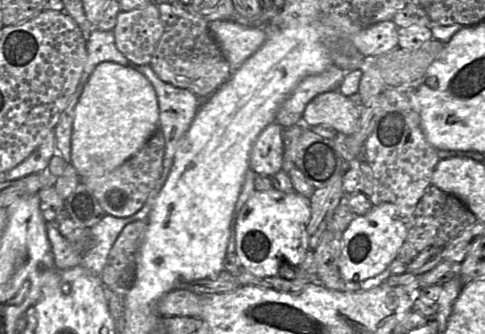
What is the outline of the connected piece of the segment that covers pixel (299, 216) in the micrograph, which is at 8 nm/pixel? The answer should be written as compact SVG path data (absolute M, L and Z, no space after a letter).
M275 188L255 190L239 212L235 224L235 253L241 268L257 276L274 277L278 276L282 264L299 266L309 250L307 227L310 218L310 198Z

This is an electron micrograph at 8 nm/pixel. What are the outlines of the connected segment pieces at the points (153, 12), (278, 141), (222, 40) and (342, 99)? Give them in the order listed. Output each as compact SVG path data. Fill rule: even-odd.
M158 4L120 12L113 29L117 49L135 65L149 64L165 31Z
M272 122L256 138L250 152L250 168L256 174L271 177L282 169L282 133L283 127Z
M215 20L209 28L232 71L238 69L265 42L264 27L250 27L228 20Z
M338 90L314 97L306 106L302 123L308 127L329 126L337 132L352 135L358 128L361 109Z

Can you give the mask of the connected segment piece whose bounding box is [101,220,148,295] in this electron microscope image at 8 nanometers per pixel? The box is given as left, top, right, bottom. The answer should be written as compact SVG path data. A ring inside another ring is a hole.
M147 220L135 221L126 225L119 234L101 273L105 286L123 295L132 287L147 226Z

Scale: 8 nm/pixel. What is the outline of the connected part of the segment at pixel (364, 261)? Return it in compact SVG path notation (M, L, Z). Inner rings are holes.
M383 202L373 206L365 215L356 215L348 227L342 232L341 254L339 258L339 272L345 283L360 283L373 278L385 271L406 241L408 223L402 219L396 206L389 202Z

